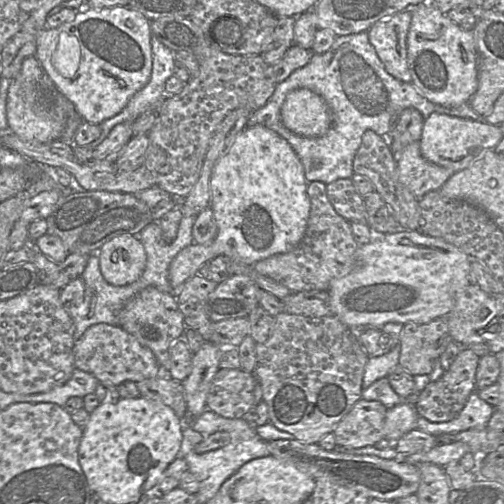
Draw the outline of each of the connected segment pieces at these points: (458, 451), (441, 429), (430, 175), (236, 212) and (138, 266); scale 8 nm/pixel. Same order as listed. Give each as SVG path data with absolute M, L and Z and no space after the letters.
M463 442L439 443L428 451L418 453L398 453L395 460L412 465L430 462L440 467L445 467L452 461L459 461L469 452L471 452L470 447Z
M474 391L455 419L437 423L419 416L417 428L436 437L445 433L457 433L469 429L483 430L486 429L494 410L492 405L481 399L477 391Z
M419 141L407 145L397 155L400 182L420 198L432 190L439 190L453 171L426 160L420 151Z
M263 125L246 126L235 136L212 170L209 207L217 224L217 236L210 244L193 242L176 255L168 270L172 289L178 291L189 278L198 274L203 264L209 263L217 256L253 266L260 260L295 248L306 233L310 215L307 185L302 162L283 137Z
M121 234L106 242L98 251L100 271L114 286L138 280L146 266L146 251L137 235Z

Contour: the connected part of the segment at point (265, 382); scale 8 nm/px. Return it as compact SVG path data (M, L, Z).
M282 312L274 317L274 325L267 340L256 343L255 380L262 387L262 400L268 406L269 423L292 434L305 444L318 444L360 400L363 375L369 355L361 346L357 332L344 325L334 315L307 317Z

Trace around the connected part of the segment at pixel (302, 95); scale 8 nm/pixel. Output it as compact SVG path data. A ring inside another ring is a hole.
M307 88L289 92L280 115L289 131L305 137L321 137L332 125L331 111L325 100Z

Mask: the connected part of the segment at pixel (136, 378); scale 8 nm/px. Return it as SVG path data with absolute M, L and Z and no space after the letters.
M100 323L89 327L74 347L74 367L90 373L100 383L119 386L125 381L139 382L163 374L153 352L119 325Z

